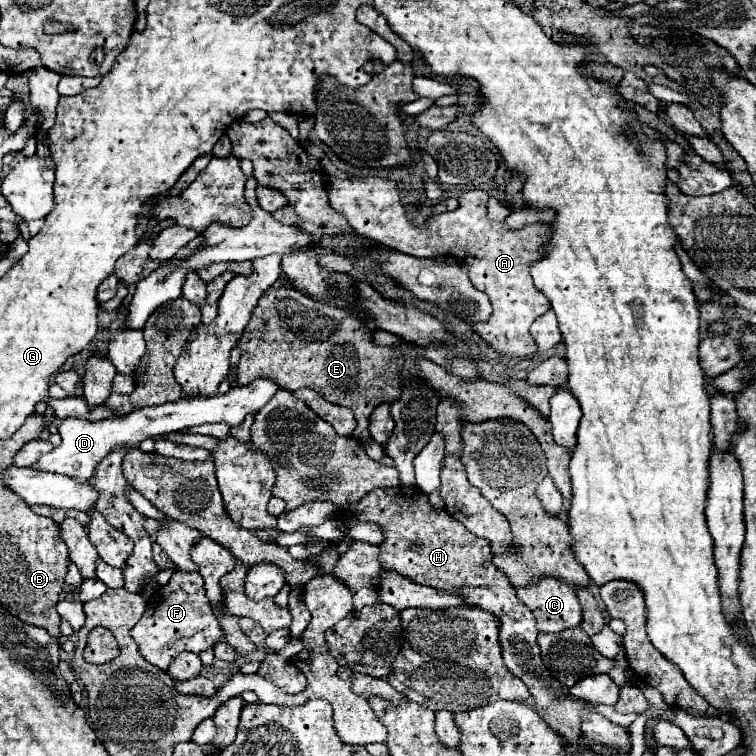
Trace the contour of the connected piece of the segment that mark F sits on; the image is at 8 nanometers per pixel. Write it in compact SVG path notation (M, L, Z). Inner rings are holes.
M175 570L169 584L161 586L149 600L143 618L131 628L131 636L139 646L145 660L161 670L167 670L173 658L181 652L205 652L213 650L217 642L223 642L225 634L219 626L217 616L205 596L205 586L199 572Z

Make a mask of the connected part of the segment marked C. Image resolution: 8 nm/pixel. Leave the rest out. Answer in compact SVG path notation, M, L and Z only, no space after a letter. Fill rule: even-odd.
M547 578L517 592L519 600L533 612L539 632L561 632L581 624L577 594L565 582Z

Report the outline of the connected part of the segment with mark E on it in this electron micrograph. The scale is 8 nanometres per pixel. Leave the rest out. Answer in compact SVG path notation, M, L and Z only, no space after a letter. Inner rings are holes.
M289 286L281 290L269 288L269 292L261 296L235 346L241 348L239 386L267 378L287 390L311 388L327 402L351 408L357 420L353 436L361 442L371 440L367 428L373 408L383 402L393 402L401 394L401 370L405 364L397 350L375 346L371 332L343 308L319 304Z

